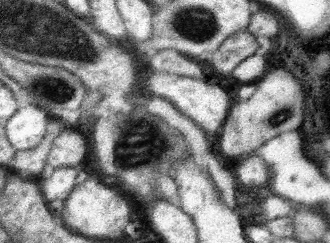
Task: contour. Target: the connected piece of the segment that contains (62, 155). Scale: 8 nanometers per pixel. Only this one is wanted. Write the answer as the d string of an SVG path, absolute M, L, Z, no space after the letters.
M66 127L52 143L52 149L46 157L46 165L52 169L58 167L78 167L88 151L86 139L76 133L76 127Z

